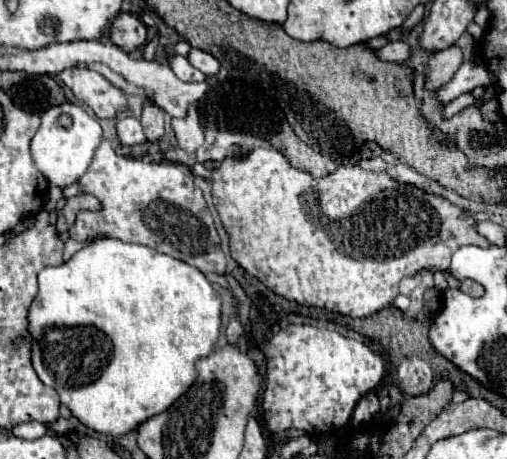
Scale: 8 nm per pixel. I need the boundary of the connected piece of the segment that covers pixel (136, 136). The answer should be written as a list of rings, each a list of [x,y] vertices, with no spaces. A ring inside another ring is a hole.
[[[135,117],[119,119],[115,129],[117,129],[117,139],[119,139],[121,145],[141,145],[141,143],[145,143],[141,123]]]

